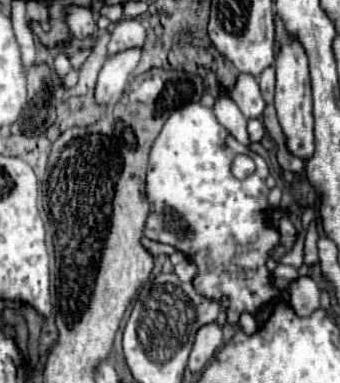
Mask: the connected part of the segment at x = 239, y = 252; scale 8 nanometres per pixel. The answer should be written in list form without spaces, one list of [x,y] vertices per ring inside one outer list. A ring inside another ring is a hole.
[[[189,103],[173,111],[173,115],[165,121],[151,149],[147,185],[145,185],[145,197],[151,205],[151,213],[147,217],[143,235],[149,237],[151,241],[173,245],[177,251],[181,251],[189,261],[197,265],[197,275],[193,277],[195,291],[215,301],[227,297],[229,325],[235,325],[243,311],[255,315],[263,305],[279,297],[279,289],[271,285],[269,269],[265,265],[267,259],[271,257],[271,251],[281,243],[281,233],[269,221],[269,203],[267,203],[269,189],[265,185],[267,175],[269,167],[265,160],[231,137],[227,129],[219,125],[213,111],[209,107],[203,107],[201,103]],[[239,154],[249,155],[257,165],[255,173],[241,181],[231,175],[231,161]]]

